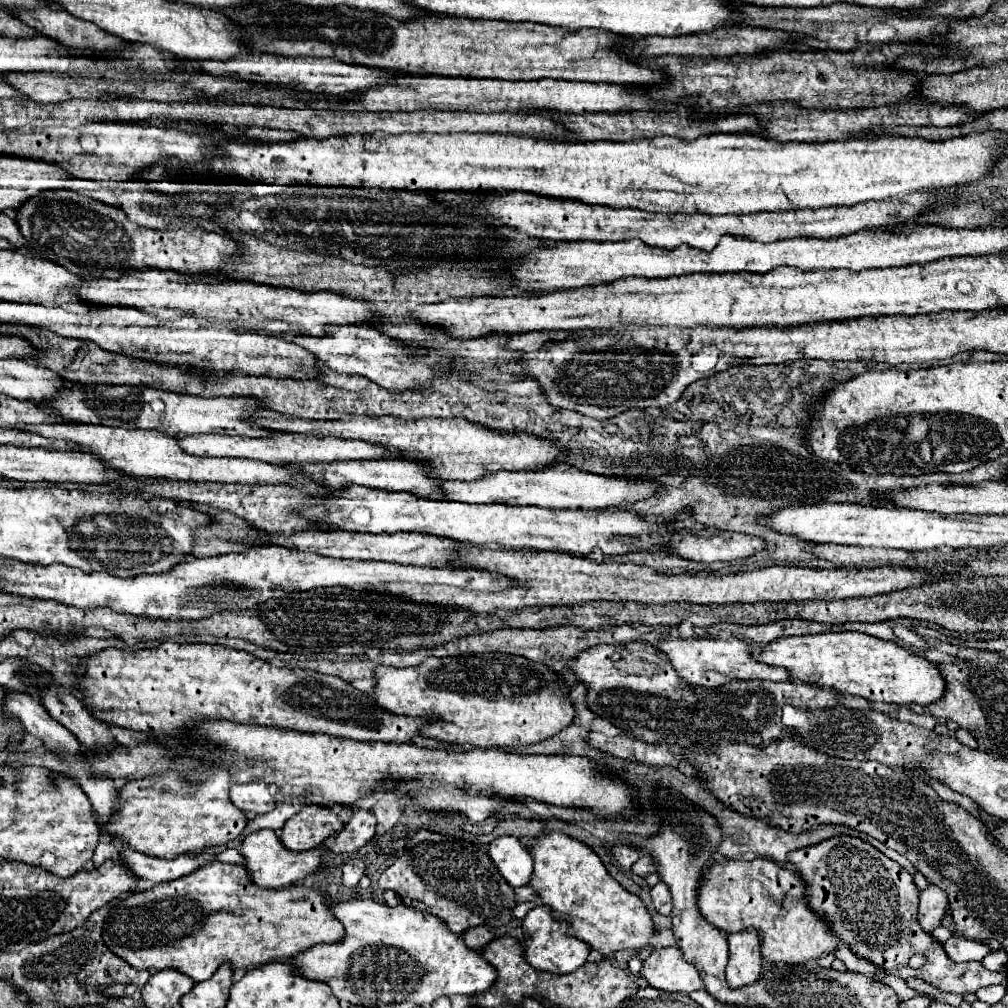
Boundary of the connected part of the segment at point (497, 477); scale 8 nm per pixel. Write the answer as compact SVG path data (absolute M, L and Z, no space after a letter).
M545 466L541 470L519 470L519 472L497 472L483 478L477 478L473 482L441 482L441 490L445 500L451 502L467 502L467 504L509 504L509 506L539 506L539 508L551 508L551 510L605 510L611 506L619 506L621 502L637 502L653 496L653 492L659 486L655 482L637 482L627 478L609 478L599 474L587 474L573 468L553 468Z

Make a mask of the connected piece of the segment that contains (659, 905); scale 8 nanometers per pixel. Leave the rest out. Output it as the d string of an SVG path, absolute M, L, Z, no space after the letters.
M659 882L655 888L651 888L651 898L653 898L653 906L657 908L659 914L663 914L663 916L671 914L673 904L671 904L671 892L669 892L667 884Z

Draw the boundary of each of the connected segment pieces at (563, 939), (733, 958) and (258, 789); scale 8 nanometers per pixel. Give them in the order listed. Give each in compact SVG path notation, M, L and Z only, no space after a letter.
M539 904L527 912L527 916L523 920L523 936L525 936L525 942L523 942L525 960L531 966L535 966L537 970L545 970L545 972L553 972L553 974L575 972L579 966L583 966L587 962L587 954L591 952L589 944L569 936L565 922L553 920L553 912L543 904Z
M753 928L727 936L729 942L729 964L725 970L727 984L731 988L747 986L761 976L761 952L759 934Z
M253 780L249 784L231 784L229 794L231 802L247 814L265 814L275 808L269 786L265 786L265 782Z

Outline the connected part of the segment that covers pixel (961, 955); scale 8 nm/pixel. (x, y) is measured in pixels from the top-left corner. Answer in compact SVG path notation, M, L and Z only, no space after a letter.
M951 936L945 944L943 944L945 952L949 954L949 958L953 962L973 962L973 960L983 960L991 948L985 942L979 940L967 940L967 938L957 938Z

